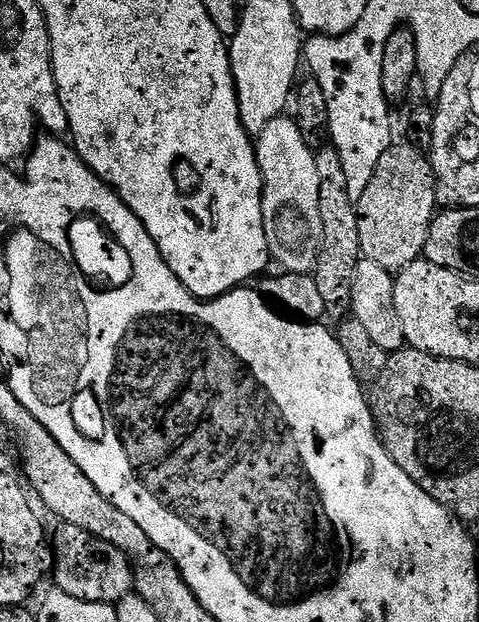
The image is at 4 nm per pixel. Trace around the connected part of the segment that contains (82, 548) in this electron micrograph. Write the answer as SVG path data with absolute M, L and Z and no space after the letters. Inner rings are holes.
M62 524L61 530L57 534L52 534L51 549L57 553L57 570L54 571L53 577L56 588L60 592L71 591L71 596L80 601L98 601L104 605L113 605L121 601L124 597L130 596L134 592L134 574L135 565L130 561L130 557L123 551L116 549L111 543L103 542L97 537L92 537L87 531L79 527ZM77 565L81 565L79 571L83 571L83 577L89 579L73 579L73 569L77 571ZM71 581L71 583L65 583ZM77 585L89 587L89 591L95 591L95 595L75 595Z

